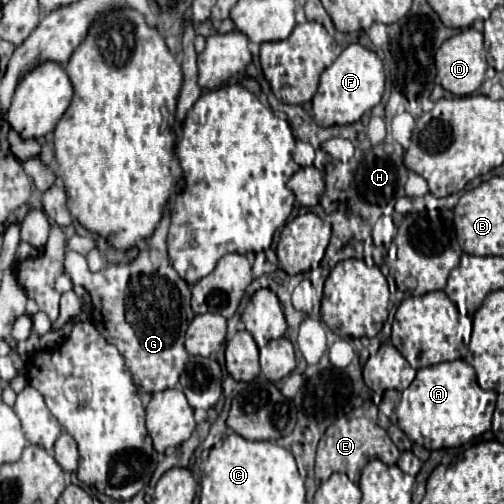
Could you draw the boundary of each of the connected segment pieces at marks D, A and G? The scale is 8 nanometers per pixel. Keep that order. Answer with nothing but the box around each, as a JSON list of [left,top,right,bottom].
[[435,29,487,95],[397,359,497,451],[65,209,193,393]]

